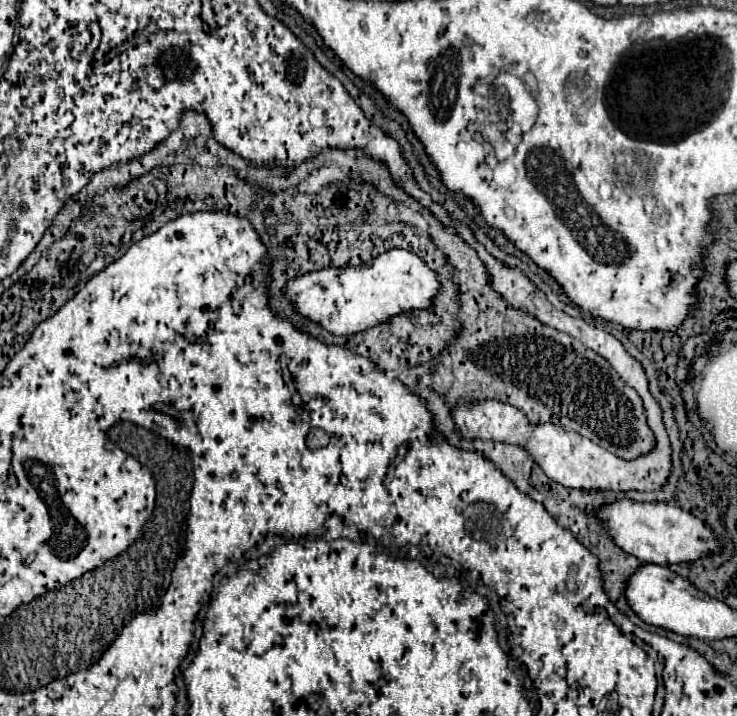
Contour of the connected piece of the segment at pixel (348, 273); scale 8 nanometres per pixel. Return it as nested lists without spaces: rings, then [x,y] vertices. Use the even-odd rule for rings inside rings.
[[[391,249],[367,263],[367,267],[327,267],[293,277],[285,285],[285,297],[291,301],[293,309],[333,335],[355,335],[389,321],[401,311],[427,309],[437,291],[437,275],[415,253],[405,249]]]

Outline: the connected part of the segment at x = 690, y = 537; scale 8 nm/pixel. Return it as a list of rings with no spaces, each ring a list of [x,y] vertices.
[[[617,499],[613,503],[603,503],[591,513],[605,527],[609,539],[613,539],[617,547],[643,563],[685,563],[699,559],[709,551],[721,551],[721,543],[705,527],[705,523],[673,503],[639,503],[631,499]]]

